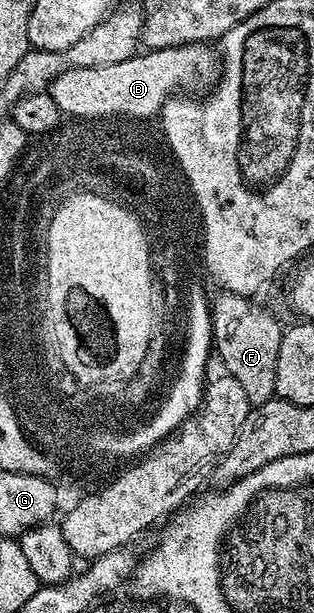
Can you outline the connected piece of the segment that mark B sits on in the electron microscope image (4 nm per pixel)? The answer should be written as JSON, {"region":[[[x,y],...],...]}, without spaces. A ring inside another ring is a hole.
{"region":[[[209,43],[151,49],[107,67],[65,70],[49,82],[47,92],[51,99],[55,99],[55,107],[59,107],[66,118],[77,117],[95,122],[102,119],[146,122],[150,117],[157,116],[170,97],[184,90],[181,89],[184,85],[190,85],[194,90],[191,91],[197,95],[212,93],[223,76],[220,67],[223,61],[218,55],[218,50]]]}

